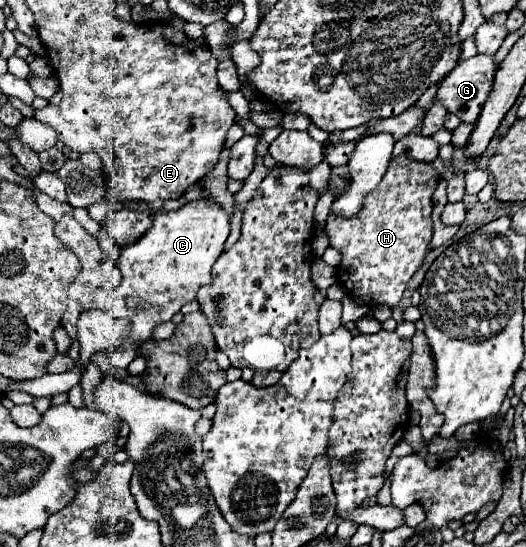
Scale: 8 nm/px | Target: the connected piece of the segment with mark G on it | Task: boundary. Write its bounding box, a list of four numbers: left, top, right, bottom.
[437,54,497,124]

